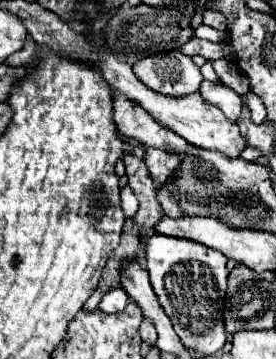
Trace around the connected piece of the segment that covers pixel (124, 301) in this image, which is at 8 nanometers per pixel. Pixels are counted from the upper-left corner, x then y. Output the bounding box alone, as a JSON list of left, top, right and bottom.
[100,287,130,313]

